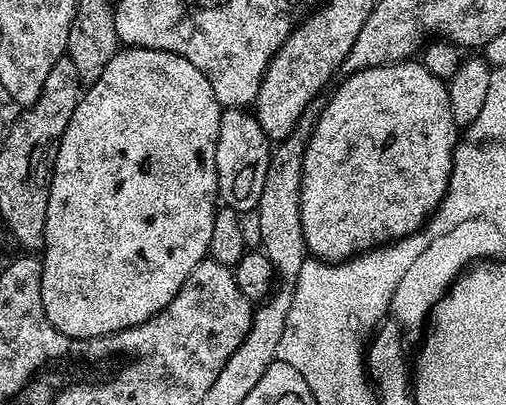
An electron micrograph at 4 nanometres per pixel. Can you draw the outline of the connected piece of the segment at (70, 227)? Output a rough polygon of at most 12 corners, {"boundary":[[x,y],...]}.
{"boundary":[[122,47],[59,142],[43,310],[147,322],[209,256],[222,111]]}

